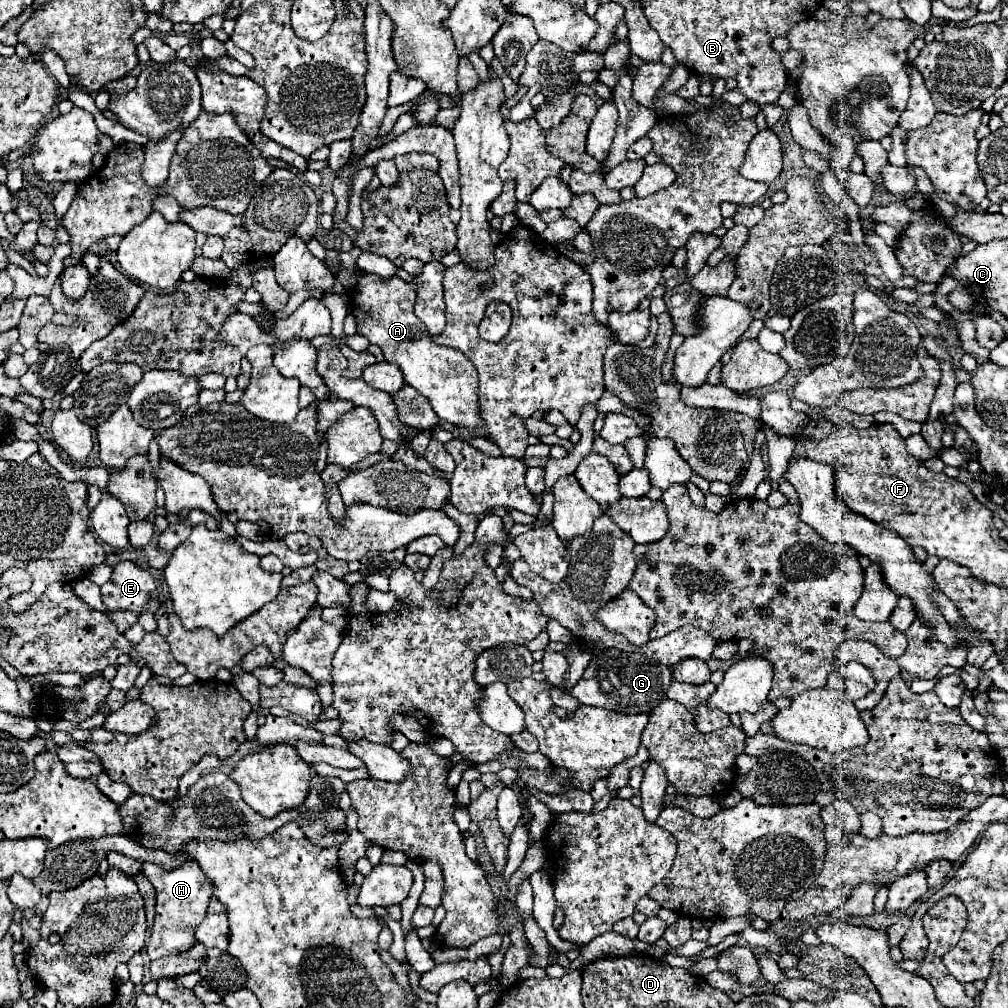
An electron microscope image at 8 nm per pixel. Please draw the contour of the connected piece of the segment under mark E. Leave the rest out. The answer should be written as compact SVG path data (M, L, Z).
M120 561L108 583L102 587L102 601L110 611L158 611L158 591L154 577L132 561Z

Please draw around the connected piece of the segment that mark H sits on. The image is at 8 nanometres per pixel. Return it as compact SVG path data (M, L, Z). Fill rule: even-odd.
M188 859L186 863L182 863L180 867L170 869L170 871L166 871L154 863L144 863L142 873L148 881L152 881L152 885L156 887L156 893L158 893L156 921L154 921L152 935L150 935L150 941L146 947L150 961L188 951L190 947L196 945L194 933L196 933L198 925L202 923L208 903L212 899L212 881L204 875L204 871L200 869L200 865L194 859Z

